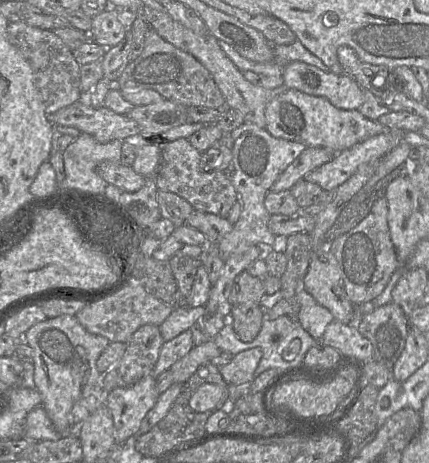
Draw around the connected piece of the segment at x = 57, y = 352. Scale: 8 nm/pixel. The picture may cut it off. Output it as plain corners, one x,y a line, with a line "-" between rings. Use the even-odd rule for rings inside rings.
73,315
46,318
28,329
23,340
33,349
35,388
41,395
42,407
61,436
71,435
72,407
99,388
102,374
96,361
110,341
86,331

